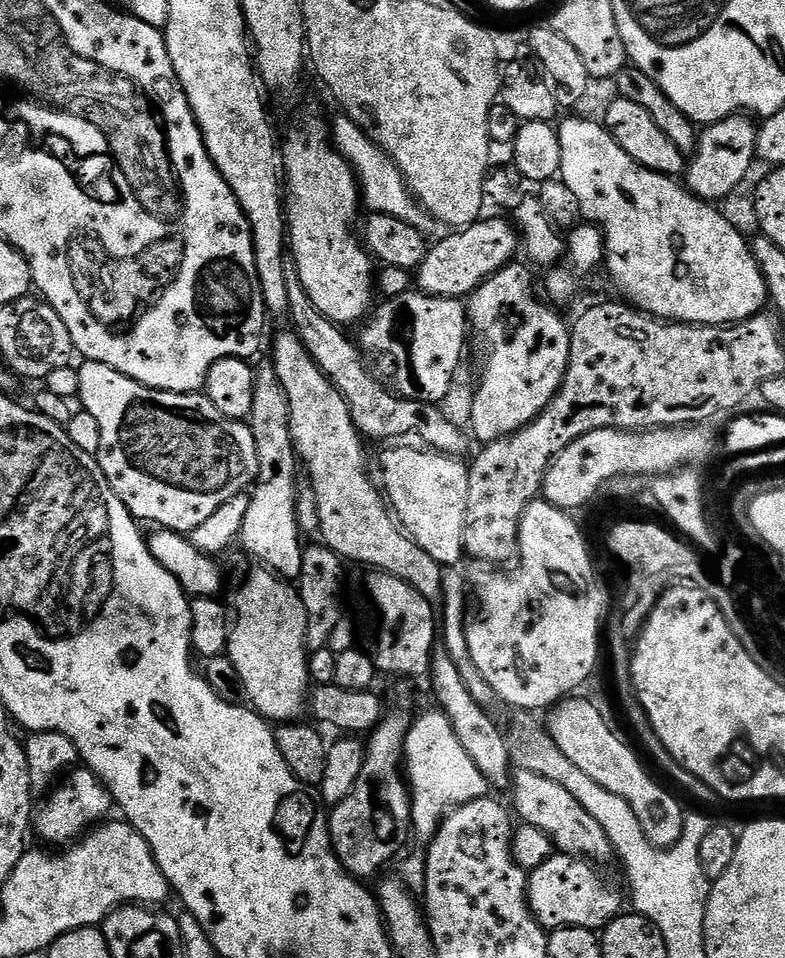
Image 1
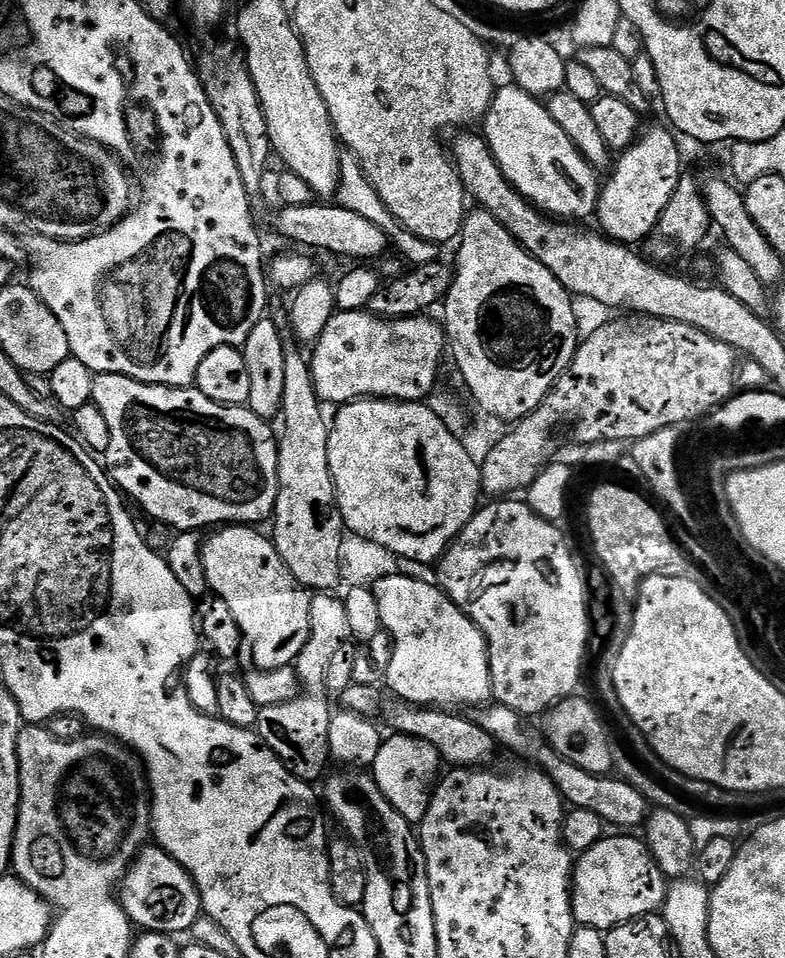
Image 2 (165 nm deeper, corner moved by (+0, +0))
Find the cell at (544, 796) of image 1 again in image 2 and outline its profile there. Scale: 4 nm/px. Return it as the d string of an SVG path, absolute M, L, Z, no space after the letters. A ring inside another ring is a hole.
M398 705L388 712L388 724L393 733L401 736L413 736L422 742L430 742L434 750L438 750L441 761L452 768L482 768L491 765L491 760L498 753L496 739L482 726L478 726L475 719L468 720L464 714L457 714L452 710L433 710L428 706Z

